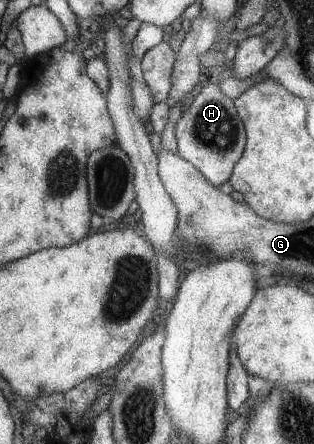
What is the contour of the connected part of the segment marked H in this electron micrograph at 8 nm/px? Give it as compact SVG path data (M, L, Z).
M201 82L175 123L175 154L189 161L201 177L215 189L228 181L235 161L241 157L246 143L244 126L229 100L216 84Z

